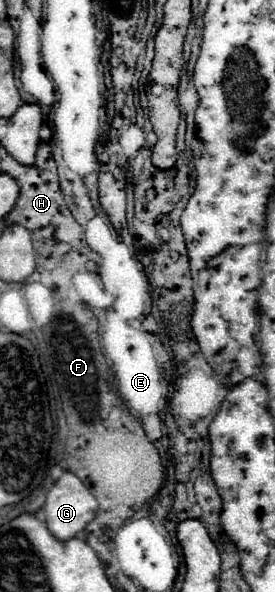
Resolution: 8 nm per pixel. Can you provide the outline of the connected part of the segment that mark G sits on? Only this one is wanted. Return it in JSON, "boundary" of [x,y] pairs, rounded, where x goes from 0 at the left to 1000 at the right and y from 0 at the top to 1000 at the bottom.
{"boundary":[[[240,794],[175,828],[153,858],[175,895],[211,912],[255,912],[342,875],[356,848],[298,811]]]}

